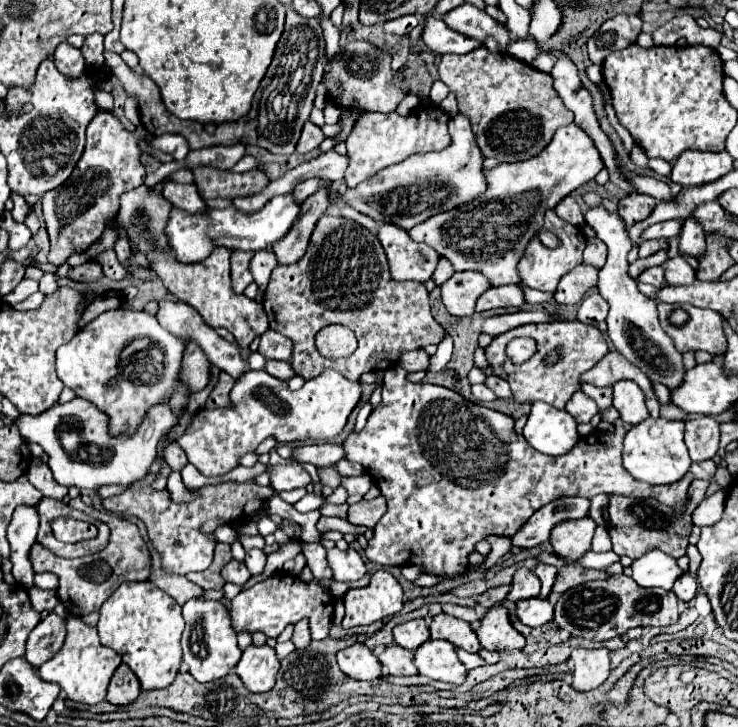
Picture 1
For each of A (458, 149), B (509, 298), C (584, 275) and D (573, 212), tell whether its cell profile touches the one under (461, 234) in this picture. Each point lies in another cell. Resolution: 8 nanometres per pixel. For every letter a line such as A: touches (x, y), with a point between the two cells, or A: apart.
A: touches (457, 206)
B: touches (504, 284)
C: apart
D: touches (561, 199)

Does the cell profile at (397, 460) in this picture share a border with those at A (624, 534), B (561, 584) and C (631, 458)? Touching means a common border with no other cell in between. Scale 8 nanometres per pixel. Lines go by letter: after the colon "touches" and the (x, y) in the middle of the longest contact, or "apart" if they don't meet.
A: touches (664, 503)
B: apart
C: touches (646, 481)

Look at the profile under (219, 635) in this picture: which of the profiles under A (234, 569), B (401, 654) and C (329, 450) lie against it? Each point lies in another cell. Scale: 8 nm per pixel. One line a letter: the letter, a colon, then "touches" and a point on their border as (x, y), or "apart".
A: apart
B: apart
C: apart

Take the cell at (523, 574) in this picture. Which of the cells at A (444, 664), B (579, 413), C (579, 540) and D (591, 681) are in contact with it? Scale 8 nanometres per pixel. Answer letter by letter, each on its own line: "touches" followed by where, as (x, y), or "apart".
A: apart
B: apart
C: apart
D: apart

